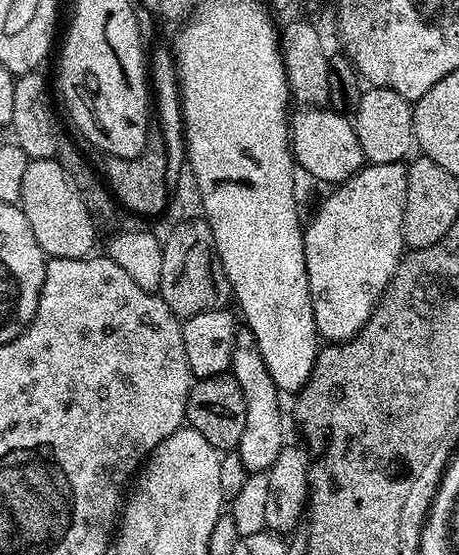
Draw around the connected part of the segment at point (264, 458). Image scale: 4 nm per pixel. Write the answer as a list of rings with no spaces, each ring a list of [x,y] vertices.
[[[248,329],[237,332],[231,373],[235,381],[239,381],[239,389],[243,389],[243,399],[247,401],[247,425],[243,425],[243,437],[235,453],[243,461],[246,472],[268,472],[269,467],[275,465],[275,457],[279,457],[282,447],[287,443],[285,427],[281,424],[282,396],[275,381],[271,381],[271,373],[267,373],[267,365],[263,365],[263,353],[259,353],[259,345]]]

